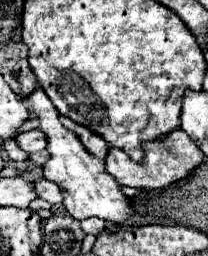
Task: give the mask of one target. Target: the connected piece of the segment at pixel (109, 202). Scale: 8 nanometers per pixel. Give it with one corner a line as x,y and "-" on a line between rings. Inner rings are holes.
36,88
26,96
28,106
32,108
32,112
36,114
38,122
40,122
40,130
46,134
48,146
46,150
50,152
50,160
42,166
42,176
54,184
60,186
62,190
62,204
66,206
66,210
70,212
72,218
76,220
84,220
90,216
102,218
102,220
110,220
110,222
124,222
130,214
130,202
128,198
120,192
116,178
112,178
106,170
104,170
104,160
94,158
84,144
80,142
80,138
76,138
76,134
72,134
72,130
66,130
60,122
60,114
58,110
52,106
50,98
46,98
44,90

